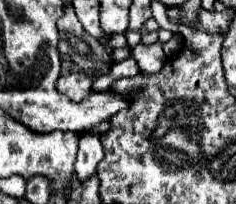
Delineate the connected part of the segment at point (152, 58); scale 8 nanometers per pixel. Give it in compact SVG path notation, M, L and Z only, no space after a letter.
M141 42L133 48L133 58L137 60L139 68L145 74L153 74L159 72L165 58L163 58L163 50L161 50L161 42L155 42L151 46L141 46Z

